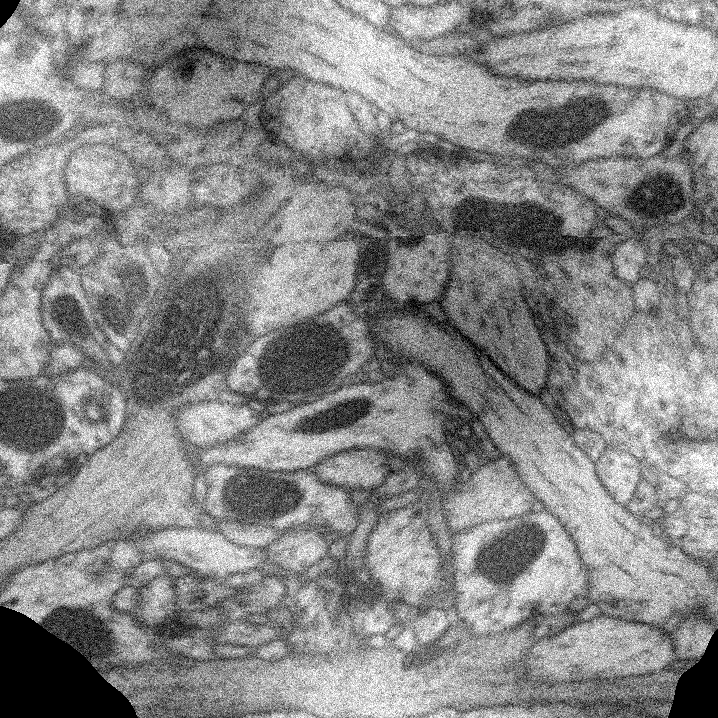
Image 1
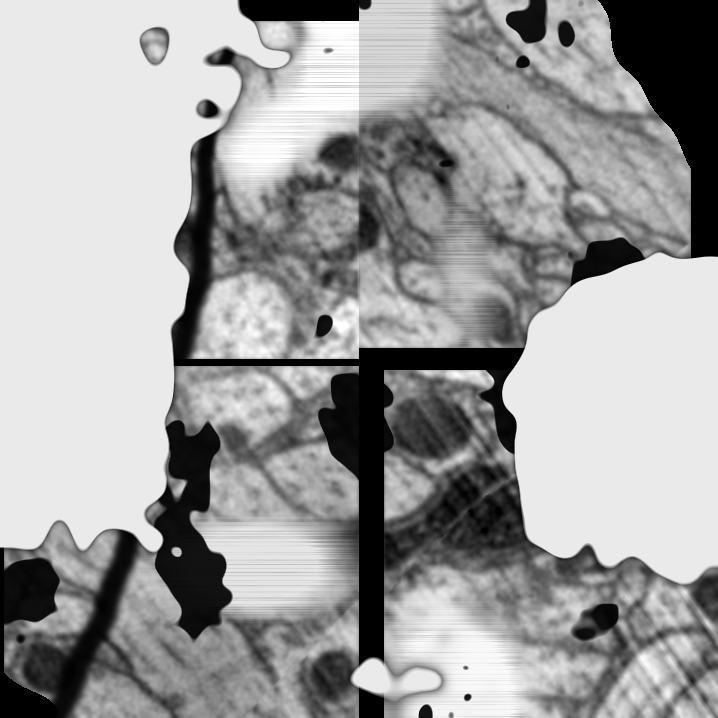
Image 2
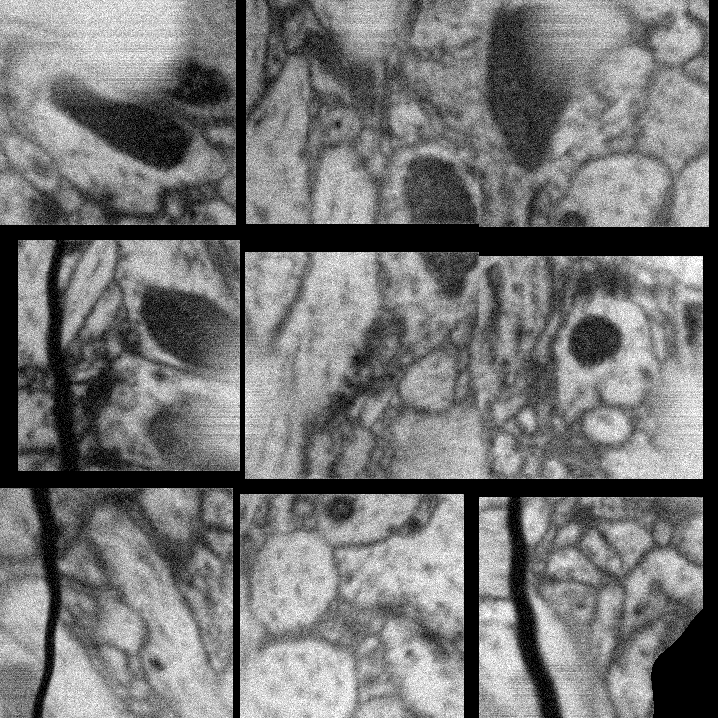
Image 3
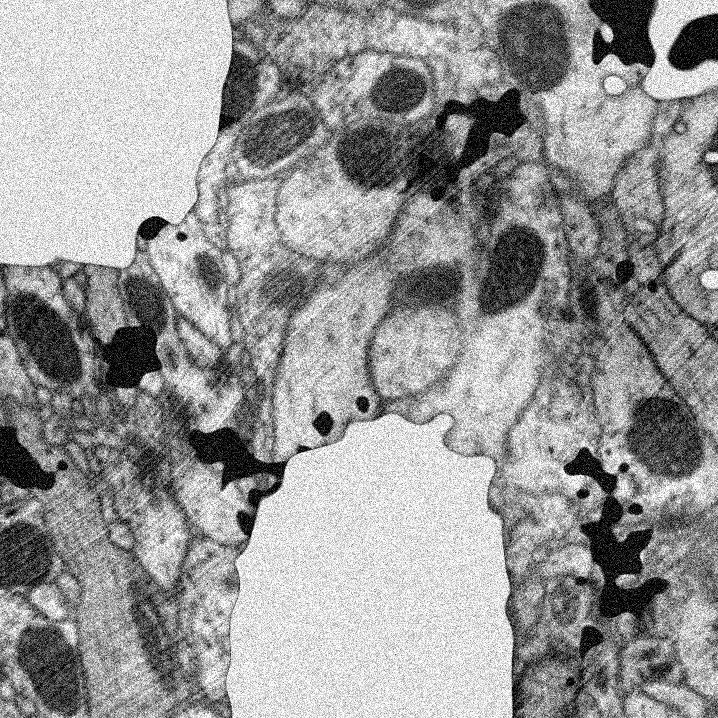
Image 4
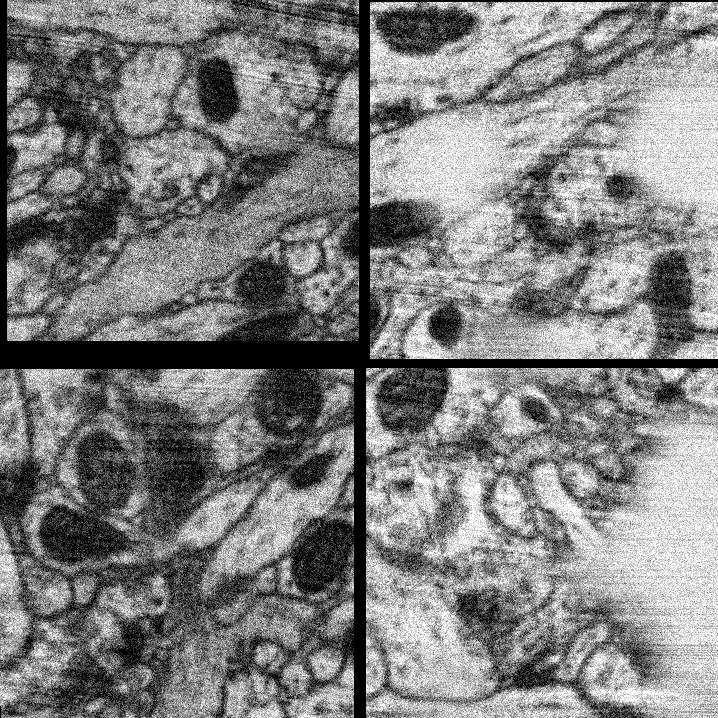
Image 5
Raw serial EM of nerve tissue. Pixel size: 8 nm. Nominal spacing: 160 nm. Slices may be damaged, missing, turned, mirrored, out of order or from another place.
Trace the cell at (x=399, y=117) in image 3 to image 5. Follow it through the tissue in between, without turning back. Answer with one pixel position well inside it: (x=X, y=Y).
(x=509, y=504)

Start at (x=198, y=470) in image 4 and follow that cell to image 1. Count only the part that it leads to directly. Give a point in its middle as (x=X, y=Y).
(x=497, y=492)

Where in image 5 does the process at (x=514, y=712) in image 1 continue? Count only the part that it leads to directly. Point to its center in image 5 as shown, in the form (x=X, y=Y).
(x=313, y=230)

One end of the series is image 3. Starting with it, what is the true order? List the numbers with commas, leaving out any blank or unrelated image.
3, 2, 1, 5, 4

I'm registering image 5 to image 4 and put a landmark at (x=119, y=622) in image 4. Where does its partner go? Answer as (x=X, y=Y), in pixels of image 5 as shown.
(x=299, y=181)

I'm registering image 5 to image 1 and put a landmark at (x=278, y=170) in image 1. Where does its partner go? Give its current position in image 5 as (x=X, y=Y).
(x=574, y=251)

